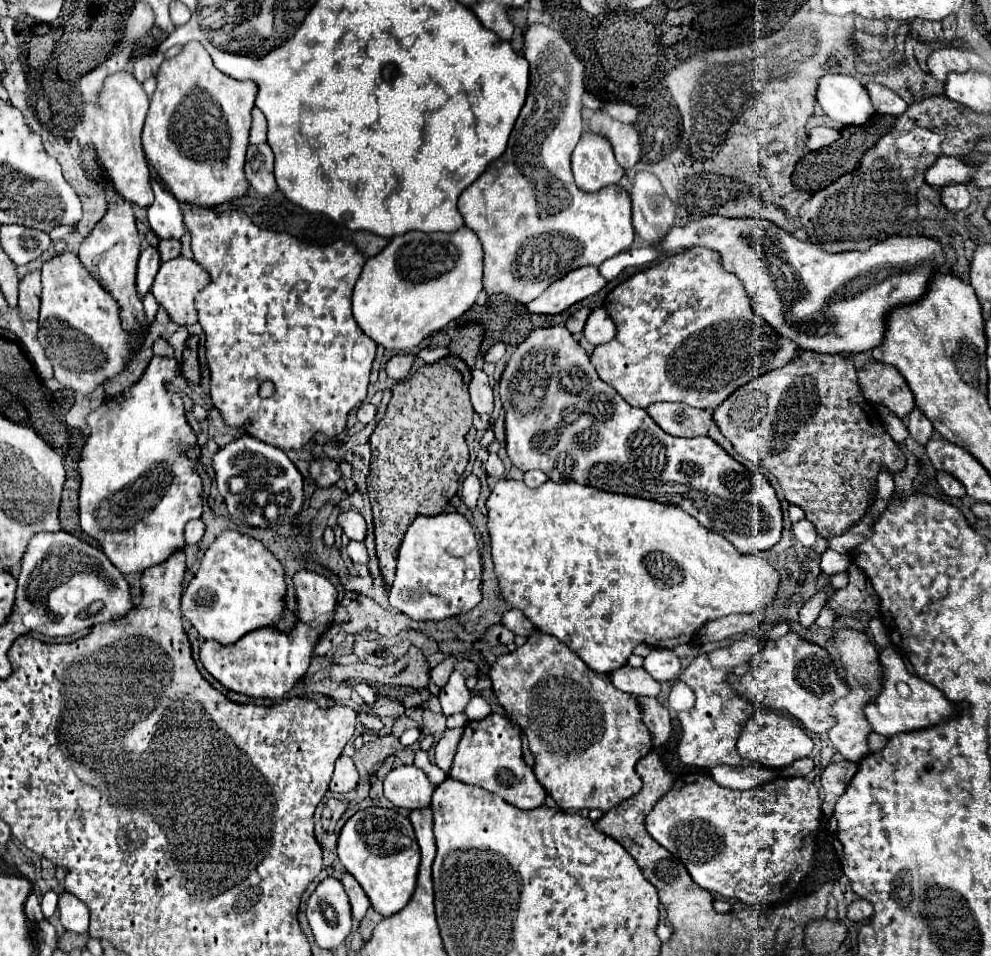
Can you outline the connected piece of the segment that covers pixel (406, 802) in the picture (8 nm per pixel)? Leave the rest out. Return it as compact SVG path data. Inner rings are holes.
M396 766L384 778L384 796L396 808L428 808L432 792L434 786L416 766Z

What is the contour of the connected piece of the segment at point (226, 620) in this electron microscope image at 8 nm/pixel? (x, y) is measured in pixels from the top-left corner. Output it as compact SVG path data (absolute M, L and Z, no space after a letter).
M238 530L222 532L206 550L198 572L190 580L186 592L182 594L182 614L198 630L204 640L216 640L220 644L234 644L252 630L276 626L282 612L286 610L286 578L280 560L250 534L240 534Z

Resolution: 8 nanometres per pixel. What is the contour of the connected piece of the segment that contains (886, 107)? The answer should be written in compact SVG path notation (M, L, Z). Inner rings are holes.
M868 82L866 90L868 90L869 96L872 98L872 104L879 114L900 116L908 106L896 92L892 92L890 88L886 88L882 84Z

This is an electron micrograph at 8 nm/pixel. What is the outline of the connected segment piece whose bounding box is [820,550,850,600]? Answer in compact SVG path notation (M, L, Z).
M826 550L826 552L822 554L820 568L822 568L822 574L826 576L824 592L826 592L826 598L828 598L828 600L834 598L834 592L830 592L830 588L832 588L832 584L830 584L832 576L836 576L836 574L840 574L840 572L846 572L846 570L848 570L848 564L850 564L850 560L848 560L846 556L834 552L834 550Z

